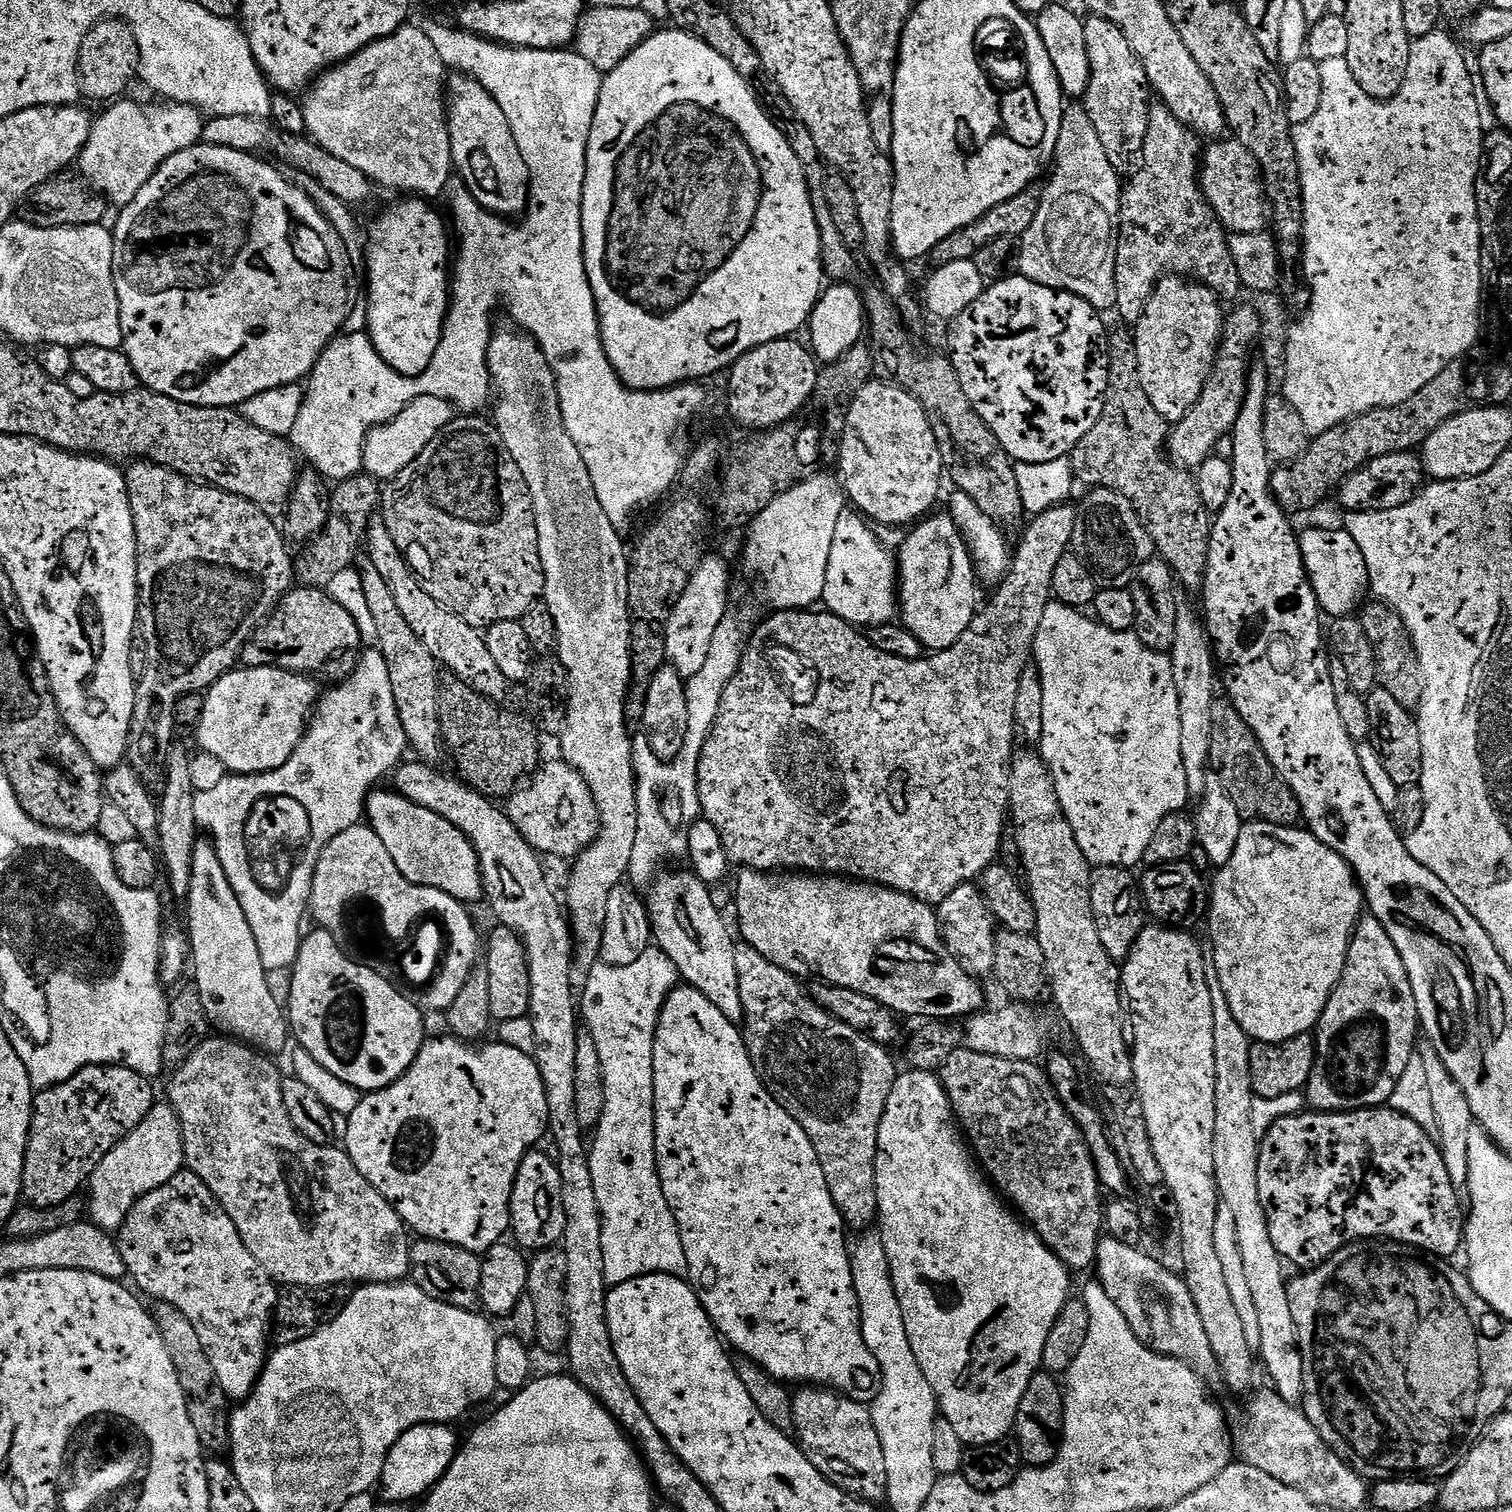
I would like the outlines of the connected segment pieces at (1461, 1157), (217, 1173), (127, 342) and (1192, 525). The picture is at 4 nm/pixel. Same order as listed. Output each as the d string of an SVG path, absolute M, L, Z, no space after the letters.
M1424 1042L1419 1045L1418 1054L1422 1058L1425 1067L1426 1082L1429 1085L1430 1098L1433 1101L1433 1109L1436 1124L1436 1136L1446 1162L1446 1174L1450 1174L1450 1182L1457 1190L1463 1189L1468 1182L1469 1170L1469 1144L1472 1137L1475 1120L1466 1094L1455 1082L1453 1076L1447 1070L1445 1063L1438 1057L1432 1044Z
M209 1038L202 1041L195 1050L188 1055L186 1062L179 1065L175 1069L176 1072L172 1076L172 1081L168 1084L168 1096L166 1096L167 1103L171 1104L175 1108L178 1118L180 1119L180 1125L182 1126L182 1146L184 1147L184 1162L186 1168L192 1171L194 1174L198 1174L198 1178L202 1182L206 1182L206 1186L210 1186L210 1190L214 1194L214 1198L218 1198L218 1202L222 1206L222 1210L226 1210L226 1214L230 1214L230 1222L234 1222L234 1226L238 1230L238 1234L242 1238L242 1242L246 1242L246 1250L250 1250L250 1254L254 1254L254 1258L258 1258L258 1262L262 1267L266 1269L268 1275L272 1277L273 1281L279 1282L284 1286L295 1286L297 1288L311 1288L313 1290L327 1290L332 1287L333 1284L346 1284L349 1286L363 1286L366 1284L395 1284L403 1281L405 1277L412 1271L412 1244L408 1236L410 1237L409 1229L406 1227L403 1218L396 1213L396 1208L386 1198L382 1198L382 1194L378 1194L378 1190L374 1190L374 1186L370 1186L370 1182L366 1182L366 1178L358 1170L358 1166L354 1166L354 1162L349 1158L347 1151L340 1146L329 1146L326 1144L315 1144L310 1142L302 1134L298 1134L298 1130L294 1130L294 1126L290 1122L290 1114L286 1114L286 1106L282 1102L282 1086L284 1080L280 1072L271 1064L267 1055L261 1054L257 1049L235 1039L235 1038Z
M199 143L192 148L182 150L178 154L171 156L163 166L150 178L150 182L146 182L146 186L142 186L142 190L138 190L138 194L130 203L123 205L120 217L116 220L116 228L112 232L112 241L114 242L114 256L112 258L112 277L114 278L114 290L118 294L118 306L120 307L120 321L122 322L122 334L124 335L124 347L122 351L130 358L130 362L136 371L136 377L140 380L141 385L152 389L153 392L174 398L183 404L197 404L198 406L206 406L207 408L236 408L242 406L250 398L254 398L254 394L262 394L266 390L274 390L275 388L285 388L291 384L300 384L305 378L312 375L312 368L319 360L319 356L323 354L329 343L341 335L343 326L350 319L348 312L348 268L344 265L344 251L346 245L340 239L332 228L327 216L323 216L320 207L314 203L304 191L303 187L291 184L282 173L279 167L272 168L264 160L259 160L259 155L251 152L243 152L242 150L230 150L226 146L214 146L213 144Z
M1124 326L1108 337L1108 389L1104 409L1086 438L1070 453L1072 475L1089 489L1109 488L1132 503L1150 534L1159 559L1172 567L1177 585L1196 594L1204 591L1213 517L1198 494L1195 475L1166 458L1169 421L1154 410L1138 378L1135 335Z

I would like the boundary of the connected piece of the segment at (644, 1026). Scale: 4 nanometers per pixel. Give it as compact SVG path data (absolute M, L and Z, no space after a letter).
M649 946L646 954L630 962L630 966L610 966L597 962L587 971L586 976L588 978L584 988L580 990L578 1010L585 1027L597 1043L598 1056L602 1058L603 1089L606 1095L600 1125L594 1129L596 1141L591 1141L588 1153L602 1222L604 1280L610 1286L615 1286L655 1272L684 1278L688 1275L686 1250L682 1250L676 1219L666 1202L666 1194L662 1194L654 1146L654 1038L664 1002L681 983L680 972L663 950Z

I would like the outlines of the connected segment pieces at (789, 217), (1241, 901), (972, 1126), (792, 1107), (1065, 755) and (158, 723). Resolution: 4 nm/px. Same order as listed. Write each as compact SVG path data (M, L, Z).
M687 30L671 31L653 31L652 35L646 38L646 42L639 44L630 55L622 58L622 62L618 62L618 66L614 66L612 72L607 73L603 77L598 106L596 107L590 138L586 146L586 178L584 179L584 189L582 190L584 265L586 266L586 274L590 282L590 290L594 294L596 313L600 319L600 343L606 350L606 358L610 358L610 366L614 366L614 370L621 382L628 388L633 388L639 392L657 392L663 388L673 388L675 384L704 382L707 376L712 376L715 372L722 371L721 373L723 373L725 370L731 369L734 361L742 358L742 354L746 354L766 342L774 342L775 340L791 337L793 334L796 334L799 328L801 331L807 325L808 317L812 315L812 307L819 300L821 291L826 284L824 267L820 261L820 235L818 234L818 222L814 218L814 206L810 206L808 183L802 174L802 166L798 162L790 142L786 142L786 138L780 133L780 126L775 124L764 113L762 106L756 101L753 85L741 78L738 70L734 70L734 66L730 66L730 62L726 58L722 58L722 54L718 54L718 50L710 50L710 46L706 46L704 40L699 40L698 37Z
M1249 820L1244 829L1238 834L1238 846L1234 846L1234 854L1230 854L1230 862L1219 865L1216 881L1210 884L1210 903L1206 925L1212 935L1212 952L1210 948L1210 964L1214 969L1214 975L1222 986L1222 994L1226 994L1226 1002L1230 1006L1230 1014L1234 1014L1238 1026L1248 1035L1249 1041L1261 1044L1285 1044L1290 1038L1307 1036L1315 1029L1320 1021L1322 1010L1339 982L1344 969L1344 963L1348 957L1348 947L1352 941L1352 931L1360 921L1365 911L1364 892L1360 889L1360 883L1352 868L1330 846L1318 842L1318 838L1311 832L1300 826L1278 826L1270 822L1258 822Z
M959 1046L950 1054L950 1058L946 1059L945 1064L938 1071L938 1075L940 1077L940 1085L943 1086L948 1095L948 1101L952 1107L952 1115L955 1116L957 1125L962 1129L963 1135L966 1137L975 1159L978 1161L981 1169L986 1173L989 1181L994 1185L997 1193L1019 1213L1024 1223L1033 1232L1038 1234L1038 1238L1042 1238L1044 1245L1067 1268L1073 1273L1084 1272L1087 1268L1089 1271L1096 1263L1096 1251L1102 1239L1102 1229L1105 1227L1105 1205L1103 1203L1100 1204L1100 1196L1102 1197L1100 1179L1094 1170L1094 1160L1090 1158L1090 1150L1086 1146L1083 1134L1078 1130L1078 1126L1070 1118L1066 1106L1060 1101L1058 1094L1052 1088L1047 1071L1041 1065L1039 1068L1038 1065L1040 1064L1030 1060L1014 1061L1010 1058L992 1057L990 1054L975 1053L974 1050L970 1050L965 1046Z
M743 942L736 944L734 967L738 969L738 994L742 998L742 1010L744 1011L742 1031L744 1033L744 1041L748 1047L748 1053L754 1062L754 1070L762 1078L762 1082L768 1088L769 1094L788 1111L790 1118L794 1118L794 1122L798 1122L798 1126L802 1126L802 1130L806 1130L806 1134L818 1154L818 1162L822 1166L822 1174L826 1174L826 1186L830 1190L830 1198L834 1198L834 1206L838 1206L845 1225L849 1229L860 1228L856 1230L864 1230L869 1226L875 1225L878 1220L878 1190L876 1189L878 1126L882 1122L882 1114L886 1110L886 1102L890 1098L890 1090L894 1086L898 1075L898 1067L896 1068L891 1054L888 1053L891 1051L885 1045L876 1044L873 1040L869 1040L868 1037L863 1036L858 1030L850 1030L850 1026L846 1022L838 1022L830 1013L818 1007L812 1001L809 989L807 987L803 988L800 985L803 983L797 977L786 970L782 970L782 966L774 966L774 962L766 962L766 958L762 958L762 954L758 954L758 950L754 950L754 946Z
M1055 602L1049 603L1046 614L1042 614L1042 626L1038 626L1036 641L1032 644L1034 664L1040 669L1042 682L1042 738L1038 751L1044 759L1044 765L1051 771L1058 802L1074 830L1074 838L1078 838L1078 846L1082 846L1082 854L1088 859L1089 865L1132 870L1135 869L1136 863L1144 860L1146 850L1150 846L1150 838L1154 838L1154 830L1158 830L1162 818L1175 812L1184 812L1190 803L1186 766L1182 766L1182 718L1178 718L1178 690L1174 690L1172 658L1169 653L1150 650L1150 646L1146 646L1136 637L1135 631L1110 630L1091 615L1084 615L1088 614Z
M136 462L132 466L132 469L127 469L126 479L130 510L134 518L134 534L136 535L136 565L138 566L138 590L140 591L138 624L142 629L144 645L148 647L148 661L146 662L146 670L136 686L134 718L130 722L126 760L127 763L131 764L137 775L149 778L149 776L155 774L156 767L158 767L158 772L162 764L162 757L174 743L172 731L176 728L176 703L179 702L180 696L186 695L187 692L201 691L200 693L203 693L211 688L216 681L223 678L225 672L233 671L237 667L240 653L244 651L248 639L272 615L280 597L292 591L294 587L294 556L288 553L289 545L286 543L281 525L273 517L268 516L262 510L258 510L258 506L254 506L254 502L250 502L238 494L230 494L226 490L213 488L210 484L201 484L195 480L190 480L187 476L171 472L169 468L163 468L157 464Z

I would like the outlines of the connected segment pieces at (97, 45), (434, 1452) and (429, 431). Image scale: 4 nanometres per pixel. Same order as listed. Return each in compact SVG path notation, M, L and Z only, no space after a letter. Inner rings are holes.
M100 20L82 38L80 51L80 90L92 100L112 102L123 97L124 92L137 79L140 71L140 47L123 20Z
M419 1424L394 1442L390 1454L386 1454L386 1466L382 1466L378 1485L379 1491L384 1491L385 1501L407 1505L408 1500L419 1501L431 1492L456 1457L458 1439L454 1429L452 1424Z
M422 396L414 400L392 421L371 429L367 434L363 446L363 471L379 482L390 482L410 462L418 458L418 454L452 422L453 418L454 409L444 399Z

